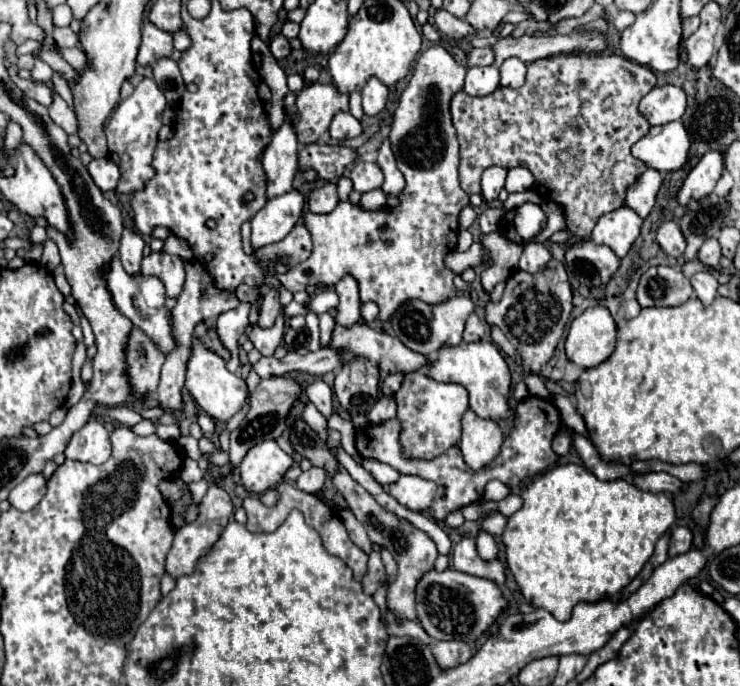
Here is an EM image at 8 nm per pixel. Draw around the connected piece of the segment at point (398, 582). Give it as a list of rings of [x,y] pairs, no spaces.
[[[339,466],[339,472],[333,476],[333,484],[345,496],[345,500],[349,504],[349,510],[365,526],[369,540],[373,544],[381,546],[381,548],[387,548],[393,554],[395,562],[397,562],[397,576],[387,588],[387,606],[389,606],[389,610],[399,620],[419,622],[417,614],[415,614],[415,586],[417,586],[419,578],[423,578],[423,574],[427,574],[427,570],[433,570],[433,564],[435,564],[435,558],[437,558],[435,542],[425,532],[415,528],[409,520],[403,520],[403,518],[395,516],[393,512],[385,510],[381,504],[377,504],[377,500],[365,488],[361,488],[349,476],[349,472],[343,466]]]

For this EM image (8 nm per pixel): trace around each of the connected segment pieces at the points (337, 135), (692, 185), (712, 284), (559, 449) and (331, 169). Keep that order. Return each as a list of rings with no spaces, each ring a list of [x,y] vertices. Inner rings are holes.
[[[339,112],[329,127],[331,138],[342,140],[344,138],[353,138],[363,132],[362,125],[359,120],[353,117],[351,112]]]
[[[707,152],[685,178],[677,194],[677,202],[681,206],[687,206],[691,200],[703,200],[705,196],[709,196],[717,180],[721,178],[721,164],[723,156],[719,152]]]
[[[697,272],[691,276],[691,284],[693,284],[693,290],[697,294],[697,298],[709,306],[713,302],[713,298],[717,296],[717,288],[719,288],[719,282],[717,278],[711,274],[711,272]]]
[[[557,434],[557,436],[553,438],[551,446],[553,446],[553,452],[555,452],[555,454],[559,454],[559,456],[567,454],[569,448],[571,448],[571,436],[569,436],[569,434]]]
[[[307,144],[299,152],[299,166],[313,168],[319,172],[319,178],[325,182],[337,184],[339,178],[347,172],[347,166],[357,160],[357,150],[345,146],[327,146],[327,144]]]

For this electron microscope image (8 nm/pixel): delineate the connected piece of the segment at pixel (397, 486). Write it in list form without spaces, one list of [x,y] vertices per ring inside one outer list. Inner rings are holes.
[[[399,476],[397,482],[389,486],[389,494],[405,508],[423,512],[431,506],[435,496],[435,482],[427,482],[419,476]]]

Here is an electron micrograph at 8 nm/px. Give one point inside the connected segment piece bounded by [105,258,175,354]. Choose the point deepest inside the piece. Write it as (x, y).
(142, 300)

